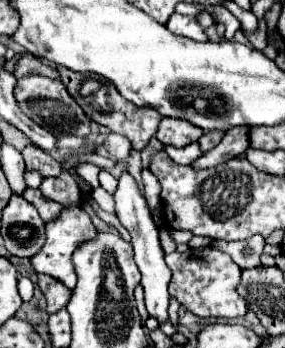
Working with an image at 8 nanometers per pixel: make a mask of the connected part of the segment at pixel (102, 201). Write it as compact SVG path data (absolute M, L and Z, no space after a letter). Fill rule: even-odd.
M101 186L93 189L92 198L102 210L103 208L106 208L105 210L107 212L115 214L115 203L112 195L105 191Z

